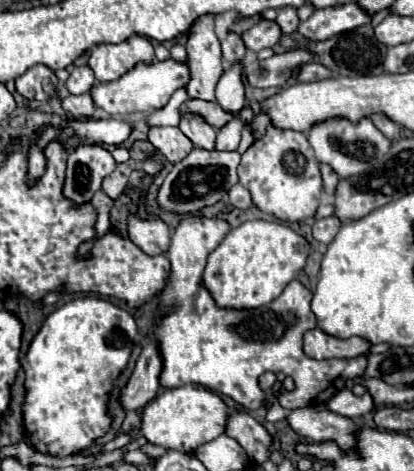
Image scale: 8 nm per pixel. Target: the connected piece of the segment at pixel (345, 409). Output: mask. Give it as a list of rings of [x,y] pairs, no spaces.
[[[343,388],[327,402],[327,408],[341,416],[359,418],[359,416],[369,414],[375,408],[375,404],[373,404],[373,398],[369,392],[365,392],[363,396],[355,396],[349,388]]]

